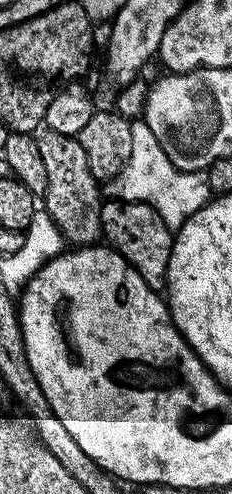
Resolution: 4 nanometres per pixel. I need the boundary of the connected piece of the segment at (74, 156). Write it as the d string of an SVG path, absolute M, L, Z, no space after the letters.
M46 133L43 136L38 139L38 144L40 145L40 157L44 157L44 169L48 173L48 189L44 196L44 202L46 202L44 210L50 214L50 219L58 226L67 244L97 244L102 233L100 209L104 202L104 195L98 192L100 180L92 173L92 169L88 169L88 156L84 153L77 137L53 133Z

